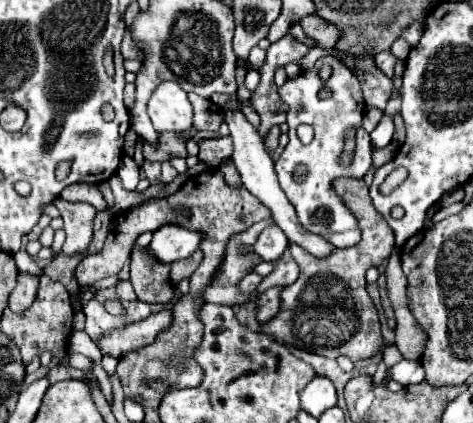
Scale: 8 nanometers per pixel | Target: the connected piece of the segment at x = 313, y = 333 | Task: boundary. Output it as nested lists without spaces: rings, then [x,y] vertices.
[[[342,178],[334,182],[334,190],[354,212],[362,228],[360,244],[346,250],[334,250],[322,260],[290,244],[290,254],[298,262],[302,274],[294,284],[282,290],[280,312],[270,322],[262,324],[260,332],[286,346],[296,346],[326,358],[338,358],[340,354],[346,354],[352,362],[358,362],[376,356],[378,348],[382,346],[378,312],[366,294],[364,276],[370,266],[380,266],[380,262],[390,256],[394,248],[394,232],[386,220],[382,220],[382,214],[376,212],[364,180]]]

